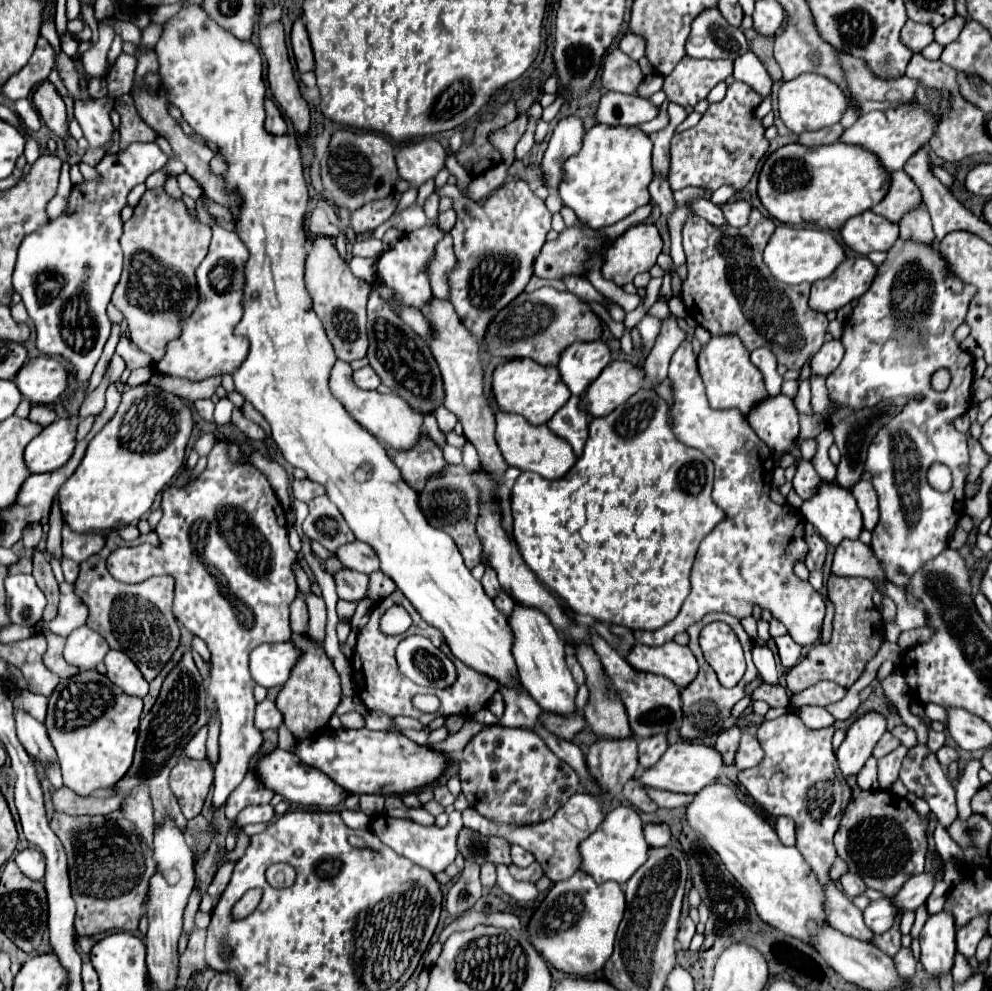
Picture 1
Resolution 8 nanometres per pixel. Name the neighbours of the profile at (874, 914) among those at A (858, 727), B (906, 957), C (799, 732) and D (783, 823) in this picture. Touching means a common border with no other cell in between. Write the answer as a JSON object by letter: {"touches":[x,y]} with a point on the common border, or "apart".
{"A":"apart","B":"apart","C":{"touches":[867,924]},"D":"apart"}

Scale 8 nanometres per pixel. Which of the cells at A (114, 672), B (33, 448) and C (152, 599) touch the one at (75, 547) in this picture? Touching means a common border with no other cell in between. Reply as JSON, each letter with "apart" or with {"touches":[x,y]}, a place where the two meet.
{"A":"apart","B":"apart","C":{"touches":[97,552]}}

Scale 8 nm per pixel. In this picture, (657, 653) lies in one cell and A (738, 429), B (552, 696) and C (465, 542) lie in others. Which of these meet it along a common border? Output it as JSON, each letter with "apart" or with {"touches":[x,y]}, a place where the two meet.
{"A":{"touches":[653,645]},"B":"apart","C":"apart"}

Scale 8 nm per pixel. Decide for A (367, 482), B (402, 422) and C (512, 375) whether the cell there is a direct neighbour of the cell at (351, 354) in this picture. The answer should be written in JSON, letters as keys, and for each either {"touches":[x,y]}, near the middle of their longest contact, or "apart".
{"A":{"touches":[313,308]},"B":{"touches":[343,361]},"C":"apart"}

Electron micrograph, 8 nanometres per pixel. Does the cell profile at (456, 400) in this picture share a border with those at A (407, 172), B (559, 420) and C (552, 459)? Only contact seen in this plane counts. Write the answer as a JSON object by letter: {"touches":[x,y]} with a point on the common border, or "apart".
{"A":"apart","B":"apart","C":{"touches":[494,434]}}

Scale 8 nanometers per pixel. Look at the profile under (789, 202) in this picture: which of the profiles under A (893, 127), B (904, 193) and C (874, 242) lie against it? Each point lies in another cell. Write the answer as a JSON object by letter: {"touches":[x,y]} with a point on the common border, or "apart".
{"A":{"touches":[868,152]},"B":{"touches":[886,193]},"C":{"touches":[853,216]}}

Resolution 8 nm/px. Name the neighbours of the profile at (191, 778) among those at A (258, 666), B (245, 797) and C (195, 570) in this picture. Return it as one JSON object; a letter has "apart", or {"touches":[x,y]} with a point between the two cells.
{"A":"apart","B":"apart","C":{"touches":[213,778]}}

